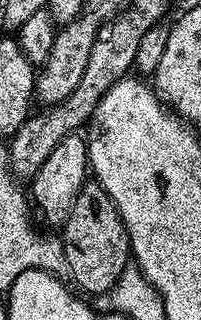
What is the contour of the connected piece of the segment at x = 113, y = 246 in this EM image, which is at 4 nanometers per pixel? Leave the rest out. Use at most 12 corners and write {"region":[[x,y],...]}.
{"region":[[86,180],[61,249],[82,294],[112,294],[130,264],[119,211]]}

